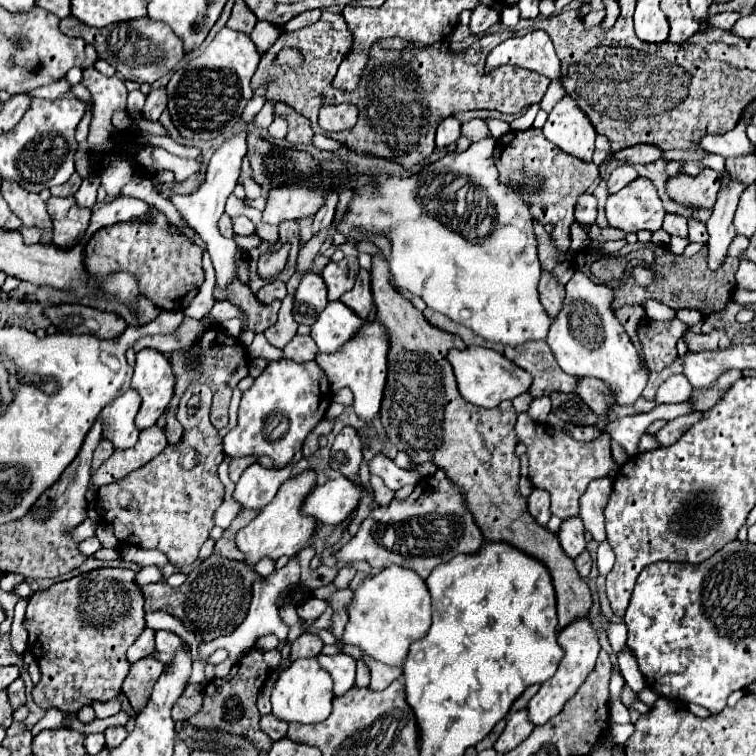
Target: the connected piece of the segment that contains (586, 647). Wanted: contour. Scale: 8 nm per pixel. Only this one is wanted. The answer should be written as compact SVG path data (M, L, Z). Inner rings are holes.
M581 615L579 619L575 619L573 623L563 627L563 631L559 631L559 643L565 649L565 655L563 655L563 659L559 663L559 669L557 669L557 673L551 679L541 683L539 691L533 695L533 699L529 701L529 707L527 707L529 709L529 719L535 725L543 725L551 717L555 717L563 709L563 705L577 693L577 689L581 687L585 677L593 671L597 655L599 655L599 649L601 649L597 631L593 627L593 621L587 615Z

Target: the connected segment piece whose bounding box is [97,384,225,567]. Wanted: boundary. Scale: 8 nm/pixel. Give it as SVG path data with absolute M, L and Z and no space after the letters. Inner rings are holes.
M202 384L189 386L187 393L181 399L181 405L179 405L179 419L185 421L183 439L177 445L167 445L155 459L151 459L149 463L145 463L137 471L131 471L127 477L97 489L97 503L101 505L101 521L113 529L115 537L121 543L131 543L139 549L159 549L177 567L187 567L197 559L199 549L209 539L209 531L213 529L213 513L223 503L223 495L225 495L223 483L217 477L217 467L221 465L225 453L223 453L221 437L217 435L217 429L211 425L211 403L212 392L209 387ZM193 395L199 397L199 405L197 405L195 413L191 413L191 409L189 409L189 399ZM179 449L195 449L201 455L201 461L197 463L197 467L193 467L191 471L183 469L179 465L179 457L181 457Z

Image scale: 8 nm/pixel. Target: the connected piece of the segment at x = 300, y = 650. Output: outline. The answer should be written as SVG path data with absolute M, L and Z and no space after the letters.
M303 633L297 641L291 643L291 657L299 659L299 657L315 657L319 655L323 649L323 641L319 635L313 633Z

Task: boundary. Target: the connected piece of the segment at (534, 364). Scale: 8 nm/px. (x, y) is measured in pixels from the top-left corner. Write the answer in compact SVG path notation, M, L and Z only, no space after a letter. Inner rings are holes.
M545 341L525 343L521 347L505 347L505 357L533 375L529 395L533 399L545 397L553 391L575 391L579 379L567 375L553 359Z

